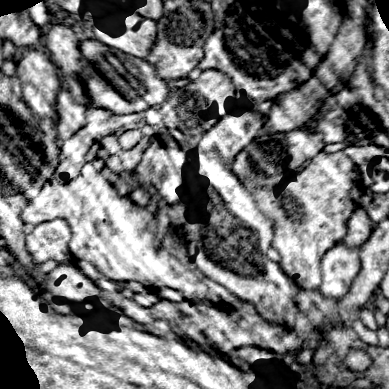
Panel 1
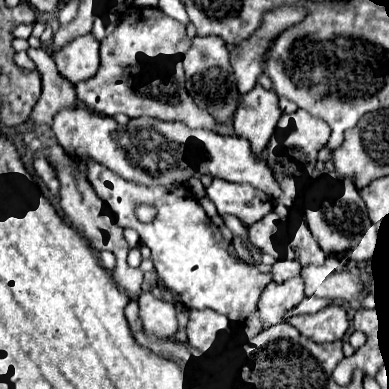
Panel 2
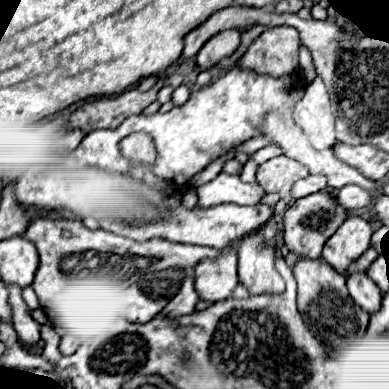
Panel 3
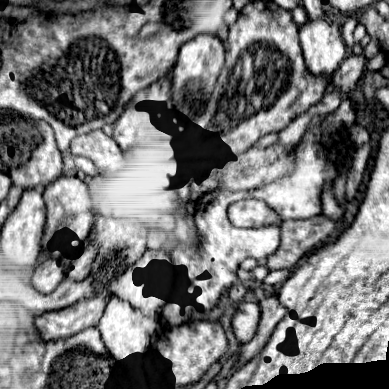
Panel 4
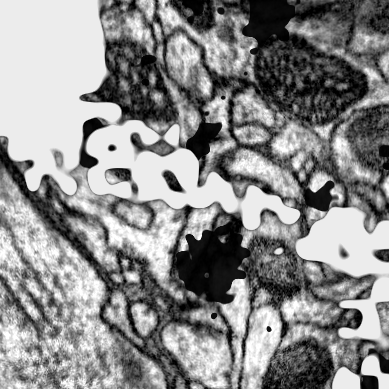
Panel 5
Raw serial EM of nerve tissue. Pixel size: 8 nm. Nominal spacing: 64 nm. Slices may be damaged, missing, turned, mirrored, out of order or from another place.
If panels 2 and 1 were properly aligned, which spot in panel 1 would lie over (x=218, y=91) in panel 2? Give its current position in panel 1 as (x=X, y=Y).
(x=267, y=154)

